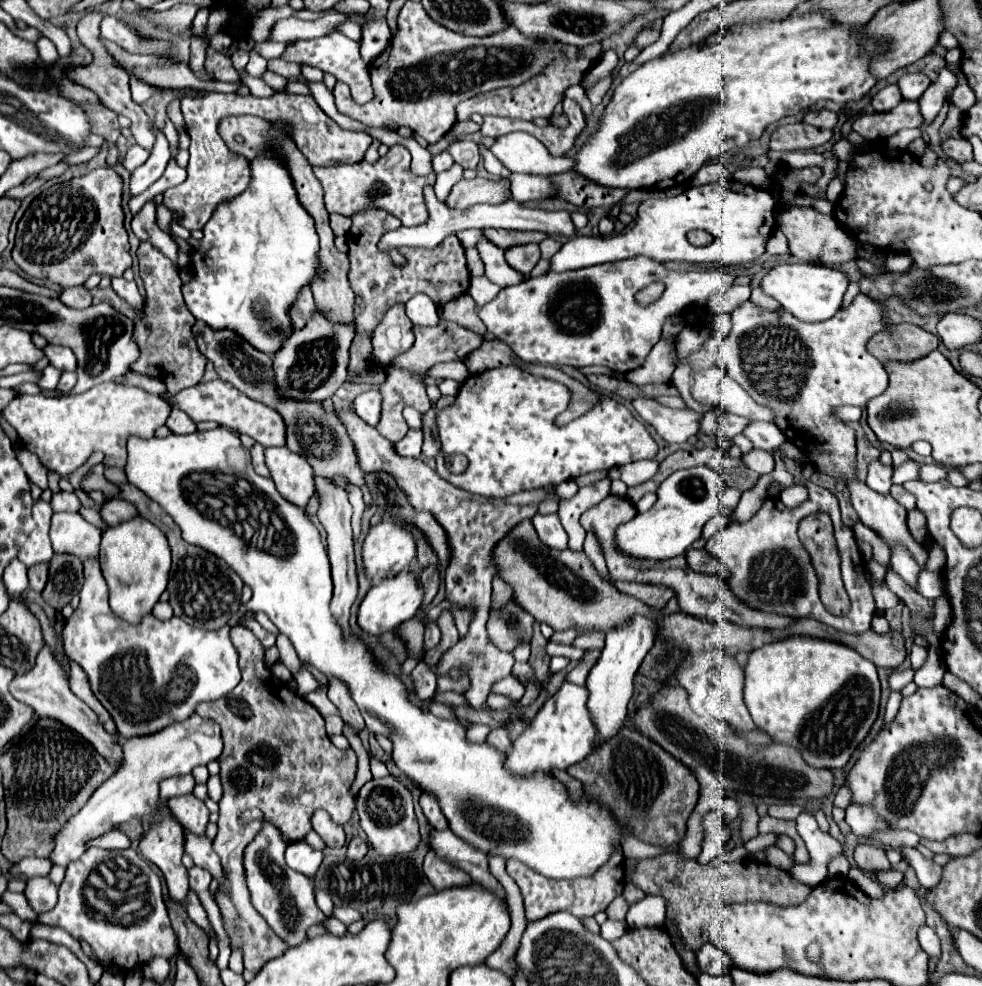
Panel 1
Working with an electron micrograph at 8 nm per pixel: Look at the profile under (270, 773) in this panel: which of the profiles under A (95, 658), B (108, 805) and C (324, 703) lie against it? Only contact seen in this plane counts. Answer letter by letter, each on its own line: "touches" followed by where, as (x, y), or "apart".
A: touches (238, 668)
B: touches (219, 730)
C: touches (314, 707)

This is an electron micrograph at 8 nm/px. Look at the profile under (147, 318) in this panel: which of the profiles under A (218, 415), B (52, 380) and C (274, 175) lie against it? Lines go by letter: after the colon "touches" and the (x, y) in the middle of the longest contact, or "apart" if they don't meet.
A: touches (183, 389)
B: apart
C: touches (186, 305)

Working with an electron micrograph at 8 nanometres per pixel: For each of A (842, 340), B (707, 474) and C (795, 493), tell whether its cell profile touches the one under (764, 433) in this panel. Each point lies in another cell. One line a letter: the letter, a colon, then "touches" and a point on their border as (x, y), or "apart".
A: touches (780, 430)
B: apart
C: apart

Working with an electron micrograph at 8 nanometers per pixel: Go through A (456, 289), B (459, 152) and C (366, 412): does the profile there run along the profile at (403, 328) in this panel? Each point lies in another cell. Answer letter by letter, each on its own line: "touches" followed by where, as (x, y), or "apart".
A: touches (376, 327)
B: apart
C: apart

